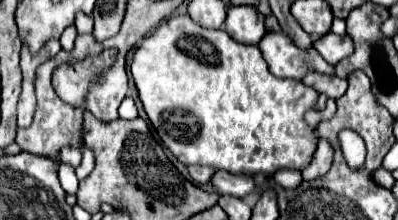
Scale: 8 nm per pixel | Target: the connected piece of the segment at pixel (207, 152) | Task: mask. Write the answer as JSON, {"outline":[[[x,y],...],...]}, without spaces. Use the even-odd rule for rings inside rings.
{"outline":[[[173,16],[143,38],[133,54],[131,74],[153,128],[185,166],[207,164],[217,170],[255,176],[259,172],[273,174],[279,168],[301,170],[311,162],[317,138],[313,136],[313,128],[305,124],[303,114],[315,106],[317,92],[301,80],[273,76],[257,46],[235,42],[225,30],[207,30],[189,16]],[[177,44],[189,44],[189,52],[181,50]]]}

